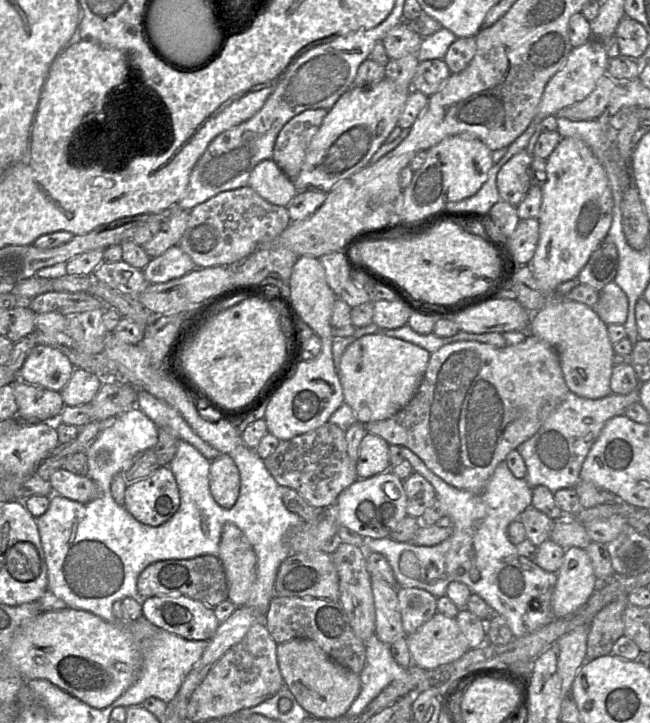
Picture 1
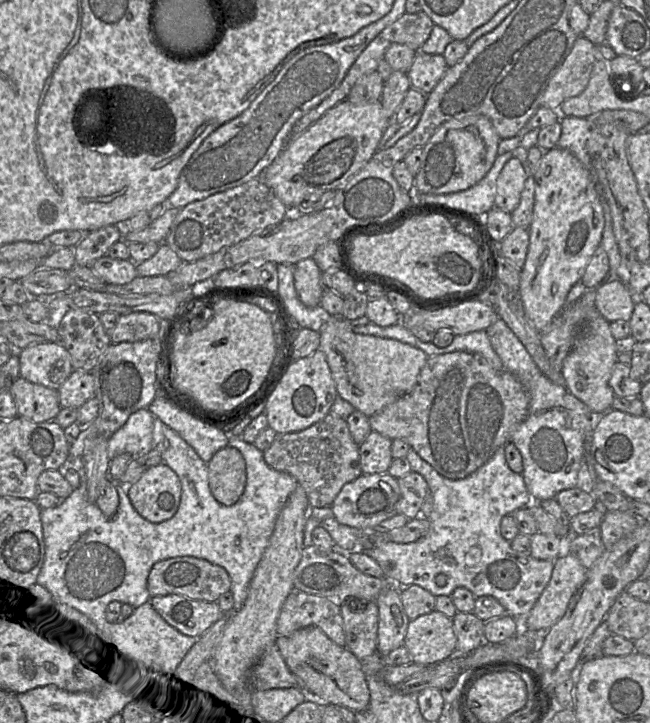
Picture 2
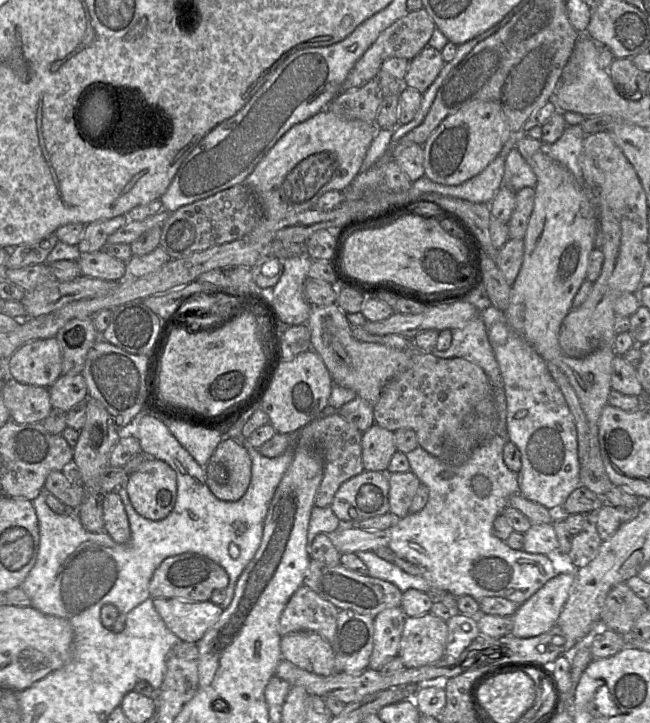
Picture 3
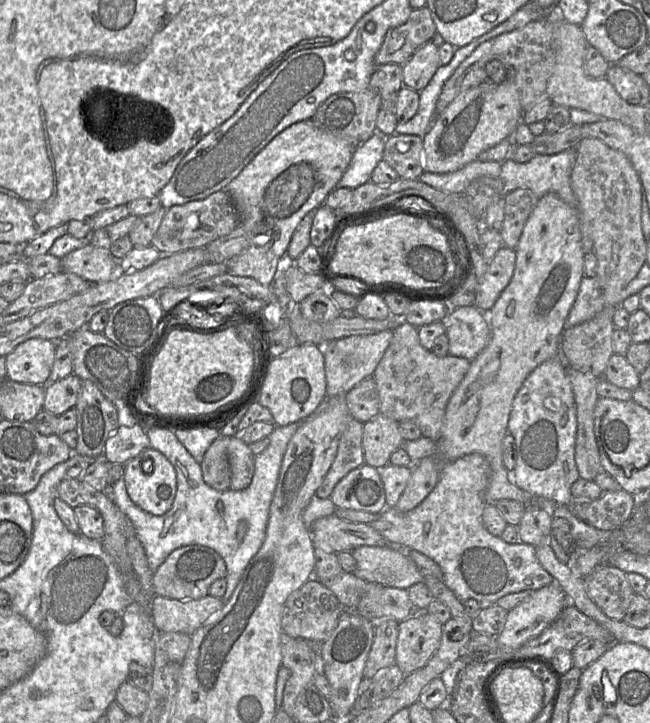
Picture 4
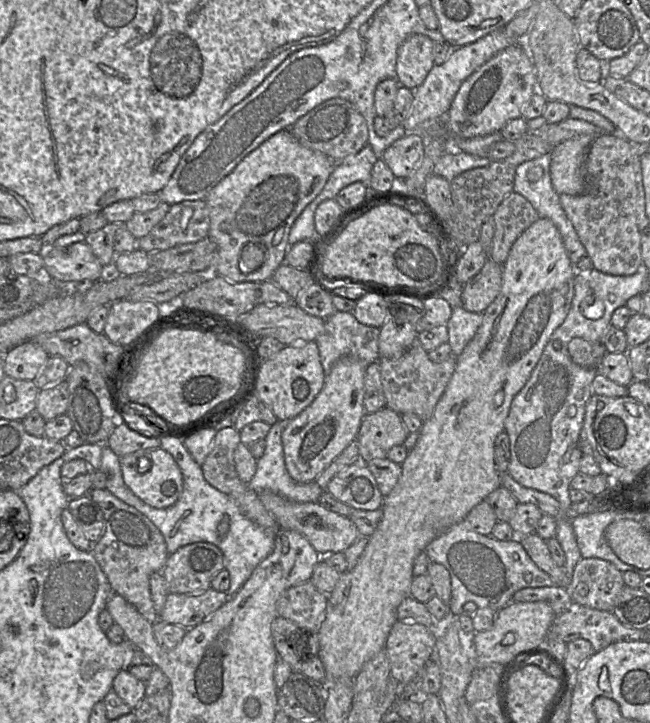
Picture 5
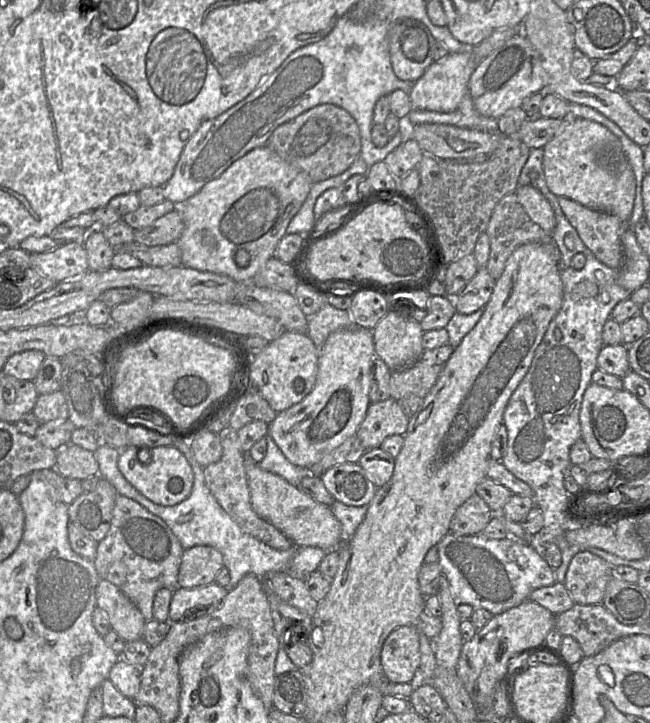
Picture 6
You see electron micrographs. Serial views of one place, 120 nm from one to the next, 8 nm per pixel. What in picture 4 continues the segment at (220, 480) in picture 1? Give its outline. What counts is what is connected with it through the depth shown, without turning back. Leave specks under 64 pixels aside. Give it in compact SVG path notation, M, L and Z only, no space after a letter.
M229 437L227 458L230 466L230 490L239 491L247 488L254 475L255 454L242 439Z

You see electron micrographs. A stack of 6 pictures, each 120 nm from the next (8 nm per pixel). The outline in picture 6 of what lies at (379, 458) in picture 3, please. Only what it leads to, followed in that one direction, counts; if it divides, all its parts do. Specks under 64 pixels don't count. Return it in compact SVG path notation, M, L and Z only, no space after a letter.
M392 398L370 403L356 436L365 450L379 448L385 438L392 435L403 436L409 419L398 402Z

